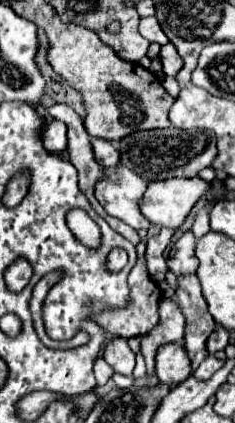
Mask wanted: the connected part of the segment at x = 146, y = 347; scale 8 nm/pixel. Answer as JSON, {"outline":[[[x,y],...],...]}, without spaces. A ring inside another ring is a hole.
{"outline":[[[161,298],[157,328],[153,328],[151,332],[141,336],[141,350],[143,350],[143,356],[147,362],[147,374],[153,374],[155,352],[161,344],[183,340],[183,326],[185,326],[185,318],[181,316],[175,300]]]}

